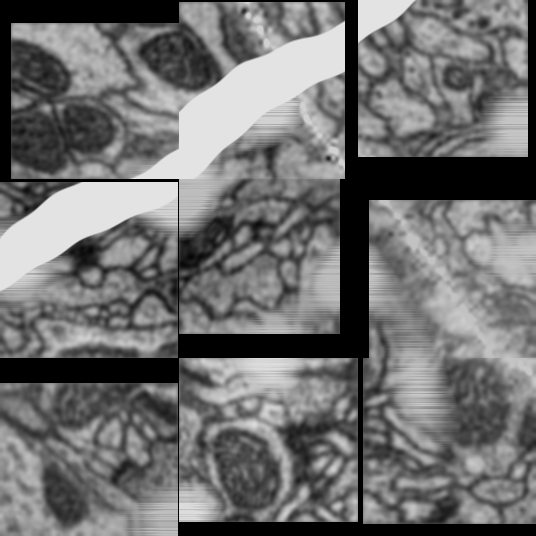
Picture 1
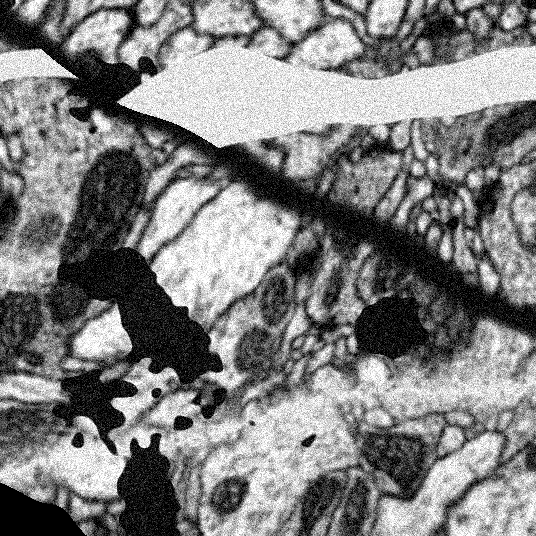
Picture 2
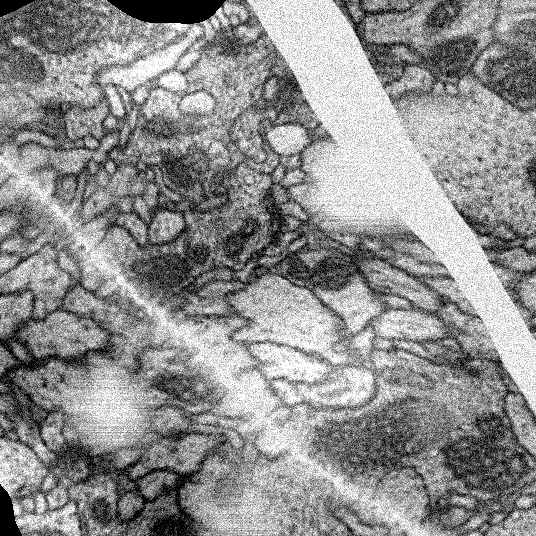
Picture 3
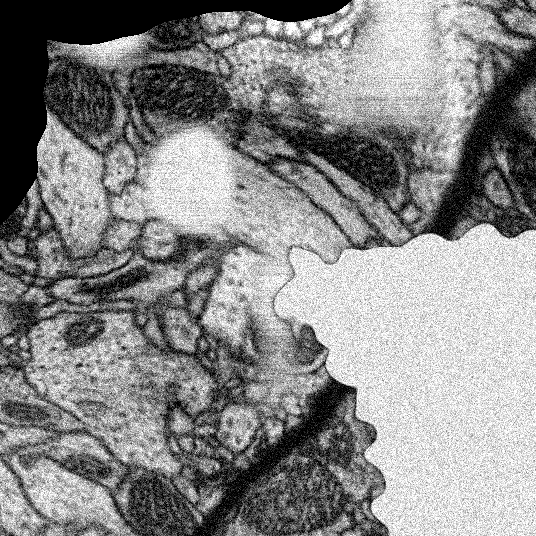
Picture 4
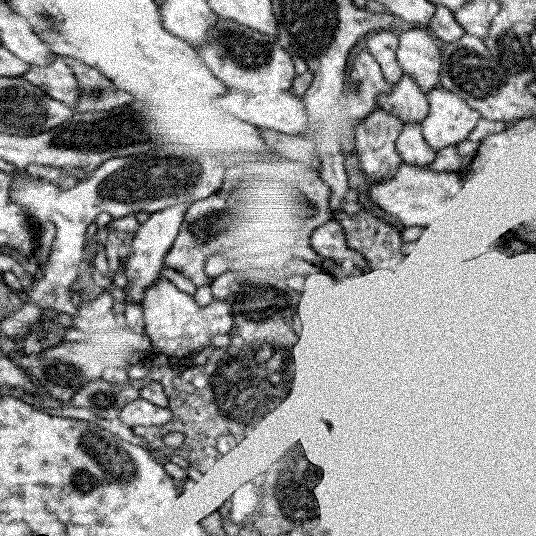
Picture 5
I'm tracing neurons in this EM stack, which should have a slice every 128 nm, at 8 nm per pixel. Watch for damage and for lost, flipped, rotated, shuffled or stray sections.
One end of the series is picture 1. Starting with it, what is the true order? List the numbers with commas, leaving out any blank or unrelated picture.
1, 5, 4, 2, 3

